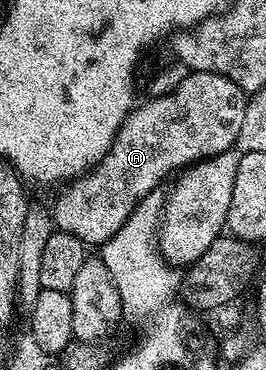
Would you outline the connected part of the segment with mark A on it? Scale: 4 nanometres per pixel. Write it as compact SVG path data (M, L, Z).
M190 71L170 94L150 97L147 103L139 102L116 133L112 149L94 166L94 170L87 171L59 190L63 191L59 193L55 205L52 205L55 228L72 233L90 247L100 247L107 243L124 225L140 200L159 190L158 185L162 179L168 178L173 171L181 172L202 160L224 153L234 145L240 125L243 124L247 98L247 92L242 91L240 85L220 75Z

